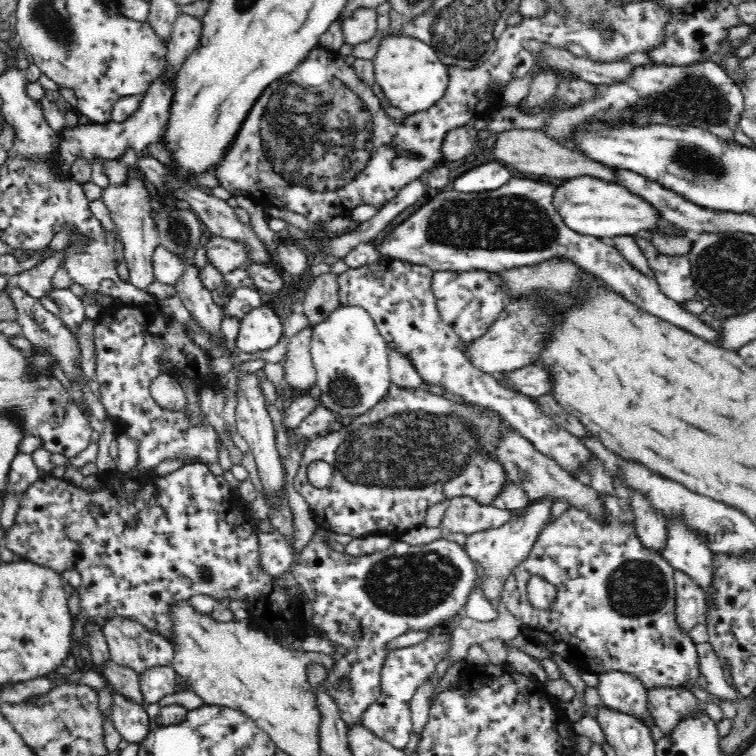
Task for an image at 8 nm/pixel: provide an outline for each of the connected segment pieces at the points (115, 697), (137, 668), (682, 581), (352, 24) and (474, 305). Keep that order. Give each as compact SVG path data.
M112 690L112 716L110 718L122 738L129 743L140 743L149 730L146 706L135 702L118 691Z
M114 615L102 624L102 632L108 644L110 659L118 665L127 667L140 676L156 667L173 667L175 656L174 643L160 631L150 629L138 619L126 615Z
M676 569L676 621L689 632L702 621L707 610L707 594L704 587L684 570Z
M358 8L354 16L342 22L343 41L354 47L372 40L377 33L376 18L378 18L376 9Z
M474 269L471 271L436 271L432 273L431 287L434 297L436 298L437 310L439 311L440 317L442 317L442 320L448 326L450 326L451 333L458 335L466 343L482 338L482 336L488 332L488 328L490 328L492 322L494 322L496 318L500 316L500 313L505 306L505 302L509 300L509 295L506 293L506 290L508 290L508 281L506 281L506 279L504 279L500 273L493 273L492 271L487 270Z

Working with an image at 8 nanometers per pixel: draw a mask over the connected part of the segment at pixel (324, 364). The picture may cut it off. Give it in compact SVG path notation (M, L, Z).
M340 306L328 318L312 327L311 356L317 374L315 389L320 394L320 404L334 410L348 423L386 396L386 389L391 383L388 343L376 327L376 321L362 306Z

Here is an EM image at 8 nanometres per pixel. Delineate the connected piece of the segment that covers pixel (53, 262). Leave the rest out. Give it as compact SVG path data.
M62 246L60 250L43 259L39 264L19 273L17 286L26 292L28 296L32 296L32 298L40 298L44 293L56 290L56 286L54 286L54 272L58 270L65 255L66 249Z

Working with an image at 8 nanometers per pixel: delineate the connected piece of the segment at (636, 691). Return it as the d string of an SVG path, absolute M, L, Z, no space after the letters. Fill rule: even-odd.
M614 670L598 676L597 693L606 708L632 715L650 726L653 721L646 705L646 691L644 684L632 674Z

